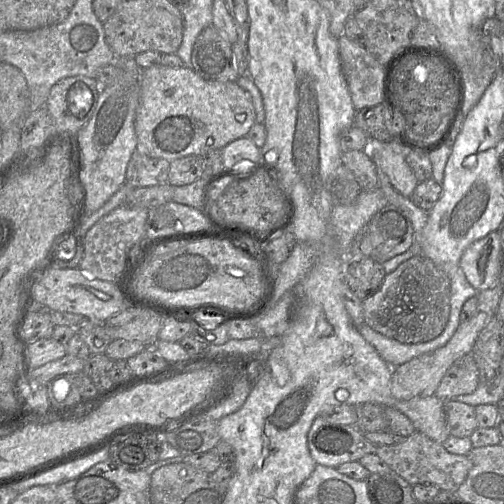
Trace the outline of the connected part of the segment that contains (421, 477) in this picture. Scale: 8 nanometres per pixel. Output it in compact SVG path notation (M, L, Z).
M417 431L401 443L377 446L374 454L410 485L432 484L439 490L450 492L457 491L472 467L472 461L468 455L452 454L444 448L442 443Z

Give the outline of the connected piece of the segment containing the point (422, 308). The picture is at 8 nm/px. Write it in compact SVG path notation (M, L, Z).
M417 254L386 274L376 293L362 301L363 319L374 331L401 343L423 343L438 337L450 316L450 279L425 255Z

